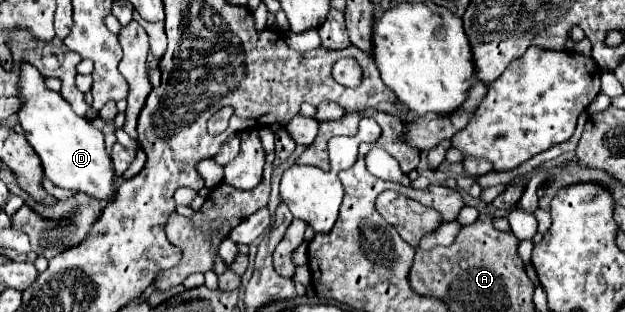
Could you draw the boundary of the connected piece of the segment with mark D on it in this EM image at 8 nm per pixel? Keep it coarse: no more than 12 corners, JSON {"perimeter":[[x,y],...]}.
{"perimeter":[[20,63],[16,115],[44,175],[110,199],[102,133],[32,63]]}

